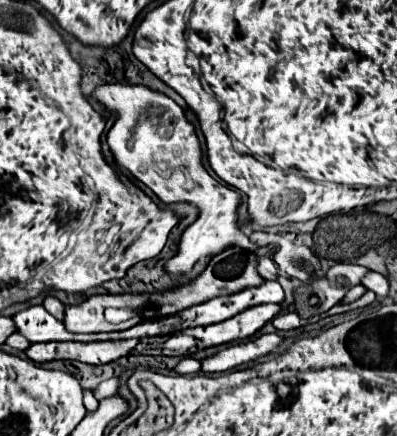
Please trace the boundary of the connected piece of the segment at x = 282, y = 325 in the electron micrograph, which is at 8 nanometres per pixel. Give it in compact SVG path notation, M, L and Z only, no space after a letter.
M284 312L280 316L276 316L272 320L274 328L276 330L292 330L292 328L300 328L300 326L306 326L306 320L300 318L296 312Z

